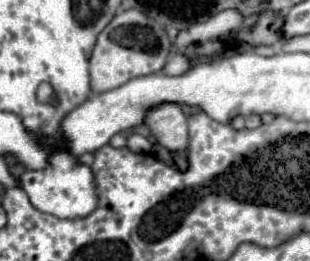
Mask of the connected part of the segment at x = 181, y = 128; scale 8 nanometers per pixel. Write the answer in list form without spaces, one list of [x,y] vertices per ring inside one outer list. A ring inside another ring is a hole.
[[[163,103],[147,113],[145,125],[151,129],[155,139],[173,153],[187,151],[187,117],[175,103]]]

